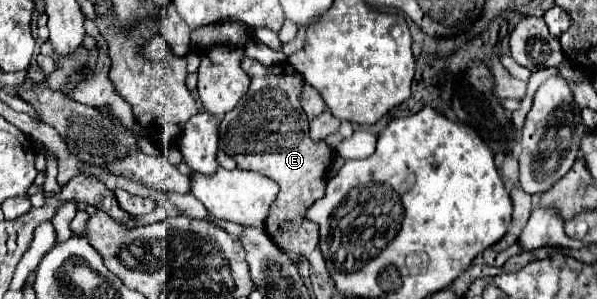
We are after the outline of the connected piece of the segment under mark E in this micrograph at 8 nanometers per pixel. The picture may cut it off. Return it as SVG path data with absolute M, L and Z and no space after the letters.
M243 58L241 66L251 78L251 86L239 104L221 120L219 148L229 154L239 168L259 172L281 186L267 218L267 234L279 248L291 250L305 260L319 242L319 226L305 214L309 206L325 194L323 178L333 162L333 154L325 144L315 144L309 138L309 120L299 100L305 82L289 62L265 68L257 60Z

